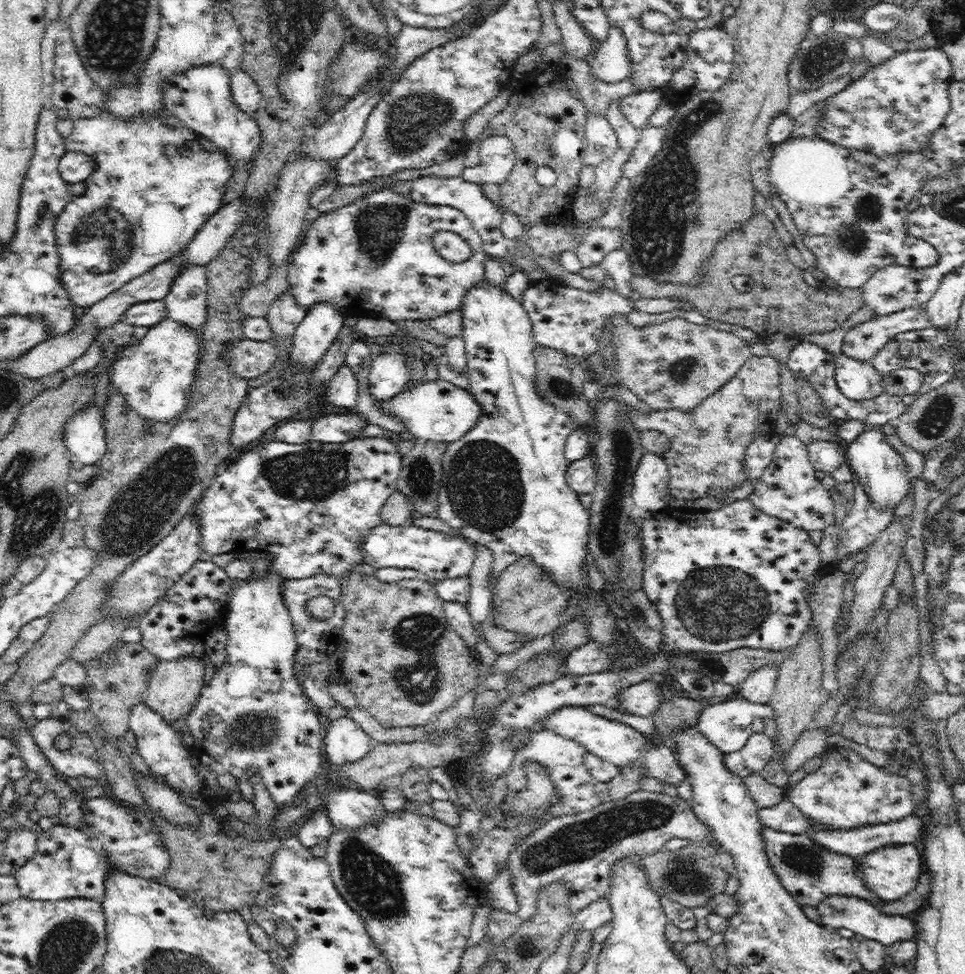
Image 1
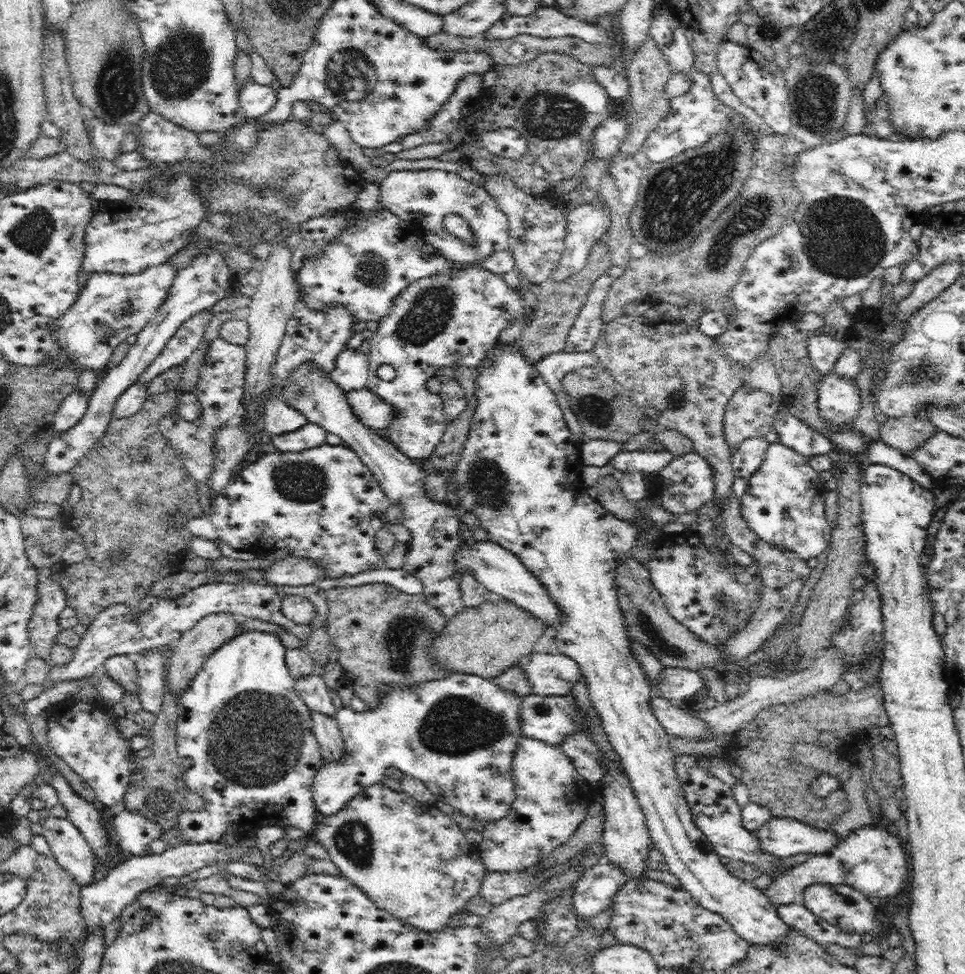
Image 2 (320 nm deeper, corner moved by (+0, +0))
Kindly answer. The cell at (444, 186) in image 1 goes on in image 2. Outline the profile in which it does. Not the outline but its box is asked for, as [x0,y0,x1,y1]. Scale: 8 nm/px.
[379,170,509,265]

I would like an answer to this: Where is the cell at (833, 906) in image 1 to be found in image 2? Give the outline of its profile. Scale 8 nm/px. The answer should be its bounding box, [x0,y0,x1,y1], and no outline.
[803,884,884,937]

